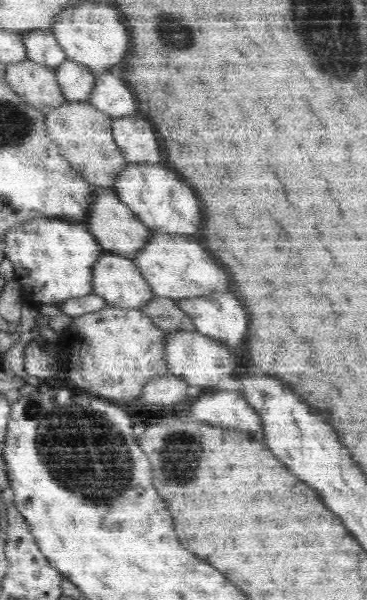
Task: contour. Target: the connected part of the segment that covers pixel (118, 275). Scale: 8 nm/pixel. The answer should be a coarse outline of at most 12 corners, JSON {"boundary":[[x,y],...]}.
{"boundary":[[106,252],[94,293],[122,308],[156,298],[136,259]]}

